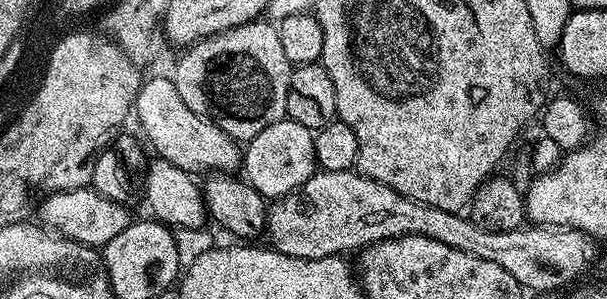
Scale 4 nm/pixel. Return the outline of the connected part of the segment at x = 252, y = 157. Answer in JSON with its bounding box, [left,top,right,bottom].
[244,119,318,199]

